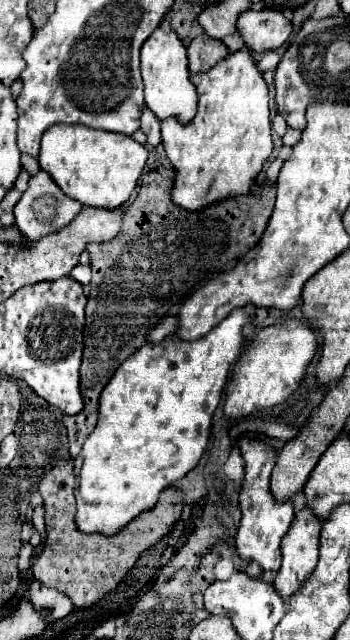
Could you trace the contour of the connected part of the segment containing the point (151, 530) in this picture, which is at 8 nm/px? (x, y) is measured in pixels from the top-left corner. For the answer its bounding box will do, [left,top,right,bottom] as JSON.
[33,458,183,608]

